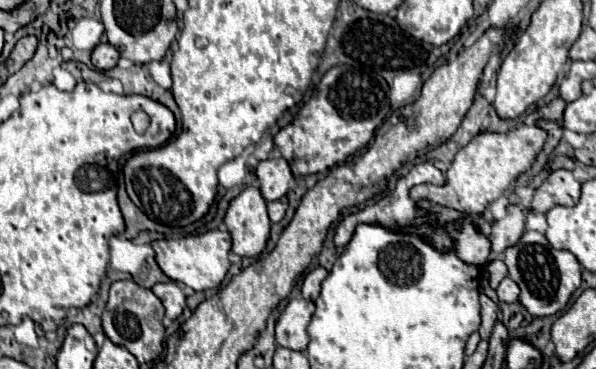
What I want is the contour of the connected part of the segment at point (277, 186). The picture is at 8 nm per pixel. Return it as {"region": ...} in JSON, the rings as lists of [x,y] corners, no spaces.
{"region":[[[269,158],[259,162],[259,166],[255,168],[255,176],[259,182],[261,196],[267,202],[273,202],[285,196],[289,192],[289,182],[293,180],[293,172],[287,160],[283,158]]]}

